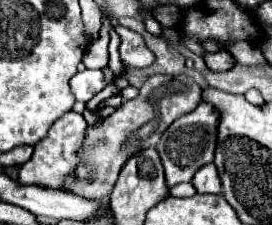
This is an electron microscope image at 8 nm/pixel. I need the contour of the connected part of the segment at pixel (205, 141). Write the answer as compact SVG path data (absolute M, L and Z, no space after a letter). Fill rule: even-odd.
M201 101L195 111L173 121L173 125L169 125L169 129L163 133L163 137L157 145L157 151L159 151L163 167L165 167L165 181L167 181L169 189L177 183L191 181L193 173L197 173L197 169L201 169L203 165L213 161L215 143L217 143L217 135L215 135L217 119L219 119L217 109L213 105L209 105L207 101ZM213 119L215 119L215 131L213 131Z

